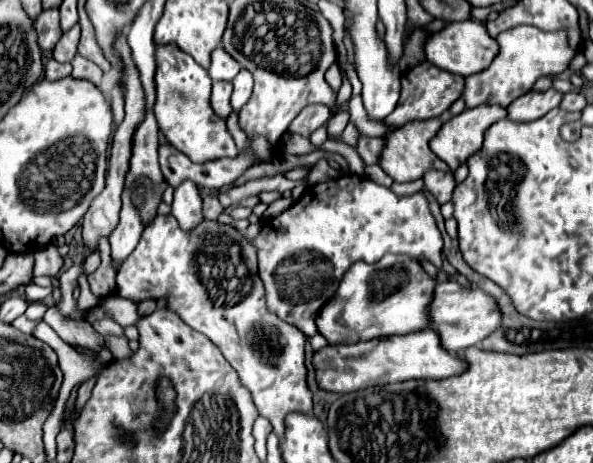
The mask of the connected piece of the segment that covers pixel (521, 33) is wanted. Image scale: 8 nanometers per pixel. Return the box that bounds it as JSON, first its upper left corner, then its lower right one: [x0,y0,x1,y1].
[465,25,577,107]

